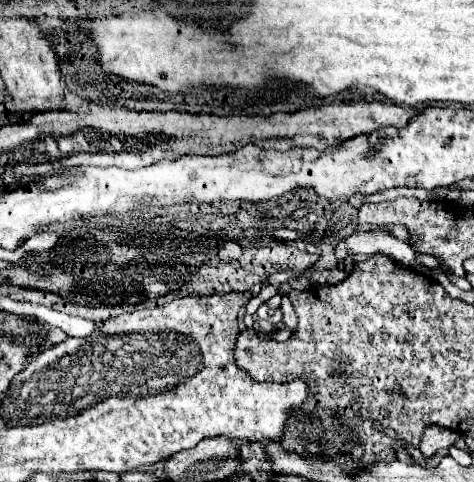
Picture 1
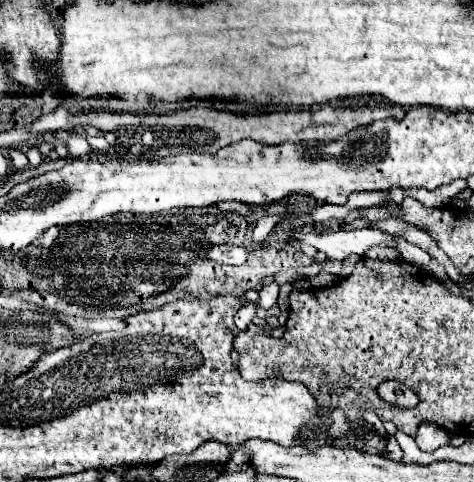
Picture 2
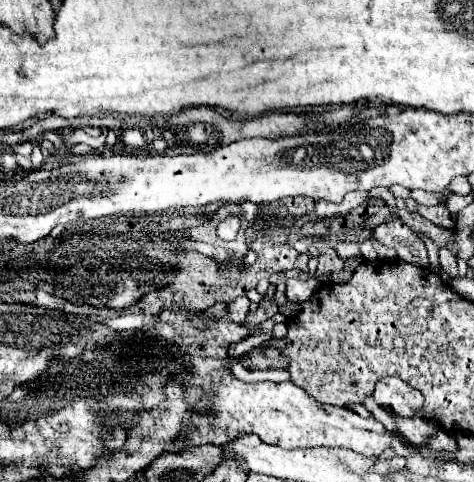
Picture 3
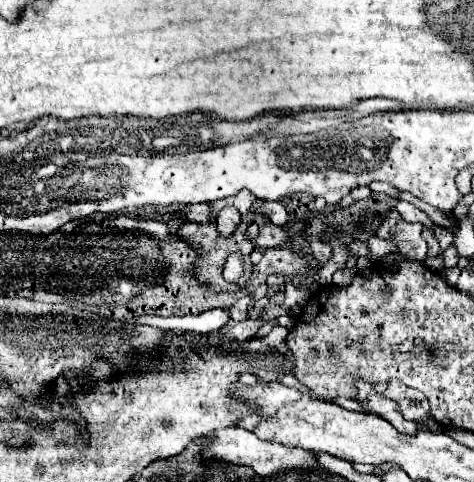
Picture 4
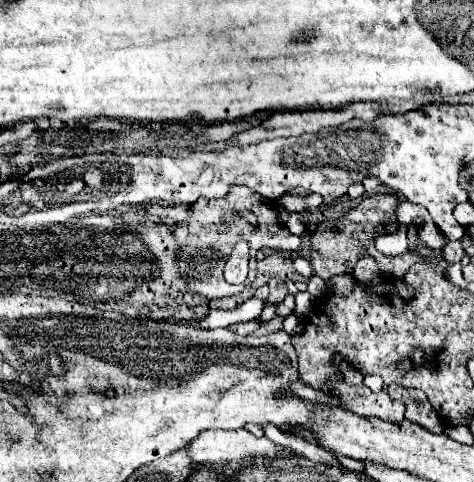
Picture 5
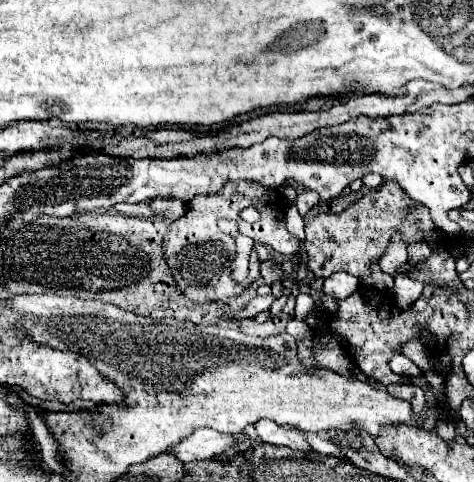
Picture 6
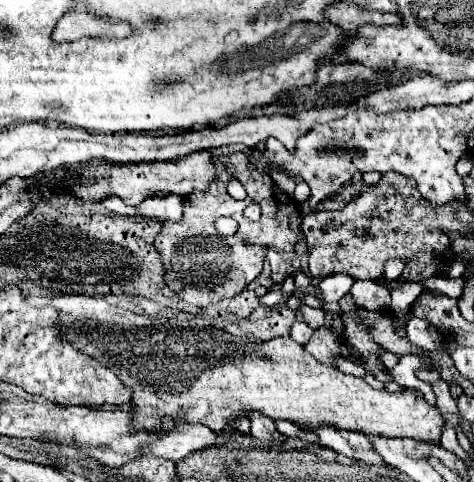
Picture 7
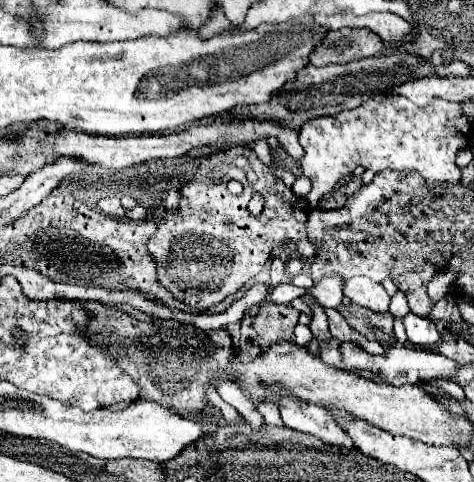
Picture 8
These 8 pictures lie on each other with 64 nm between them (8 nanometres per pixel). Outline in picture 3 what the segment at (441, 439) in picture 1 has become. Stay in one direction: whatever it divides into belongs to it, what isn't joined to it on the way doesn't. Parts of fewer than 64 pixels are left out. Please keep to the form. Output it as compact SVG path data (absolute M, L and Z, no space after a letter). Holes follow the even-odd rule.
M392 414L396 424L398 424L398 430L412 442L412 444L418 444L418 446L426 446L430 438L434 438L438 434L438 424L432 424L430 420L424 420L420 416L412 416L412 418L400 418L396 414Z

